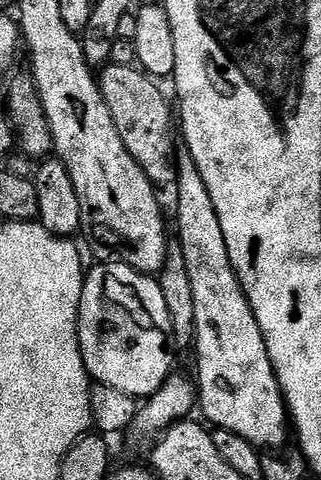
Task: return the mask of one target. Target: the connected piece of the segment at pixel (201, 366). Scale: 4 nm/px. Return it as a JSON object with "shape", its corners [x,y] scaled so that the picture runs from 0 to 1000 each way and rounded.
{"shape":[[[564,308],[545,321],[545,390],[551,388],[551,488],[545,500],[570,517],[570,542],[583,542],[583,575],[595,575],[595,617],[607,617],[607,731],[614,729],[614,788],[607,810],[620,823],[620,854],[639,860],[636,877],[654,890],[732,900],[732,908],[757,908],[788,929],[826,942],[863,942],[888,921],[888,888],[894,896],[894,848],[888,827],[875,823],[875,804],[844,758],[844,742],[832,733],[832,717],[819,708],[819,692],[807,683],[807,667],[794,667],[794,650],[782,650],[782,633],[745,592],[735,567],[726,565],[720,533],[707,525],[707,500],[695,500],[695,475],[682,475],[682,450],[670,442],[670,425],[657,425],[657,400],[645,400],[645,383],[632,383],[632,367],[620,367],[620,350],[607,350],[607,333],[586,310]]]}

